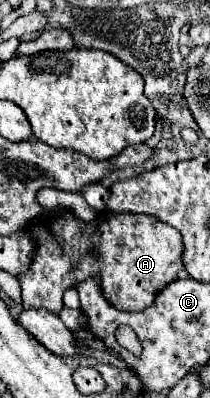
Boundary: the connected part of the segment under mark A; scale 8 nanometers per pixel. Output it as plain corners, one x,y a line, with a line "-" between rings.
65,211
63,215
59,215
55,219
41,215
41,217
33,219
27,227
35,239
35,257
33,257
31,269
19,277
25,309
43,307
57,315
63,307
63,299
61,299
63,291
67,287
75,287
89,275
97,275
97,277
101,277
103,293
117,309
143,311
145,307
149,307
153,303
153,299
161,291
161,287
171,283
173,279
177,279
177,271
183,269
183,263
181,263
183,241
181,241
179,231
155,217
149,217
149,215
125,213
125,215
109,215
107,217
107,215
99,213
99,217
95,221
85,223
85,221
77,219
71,211

